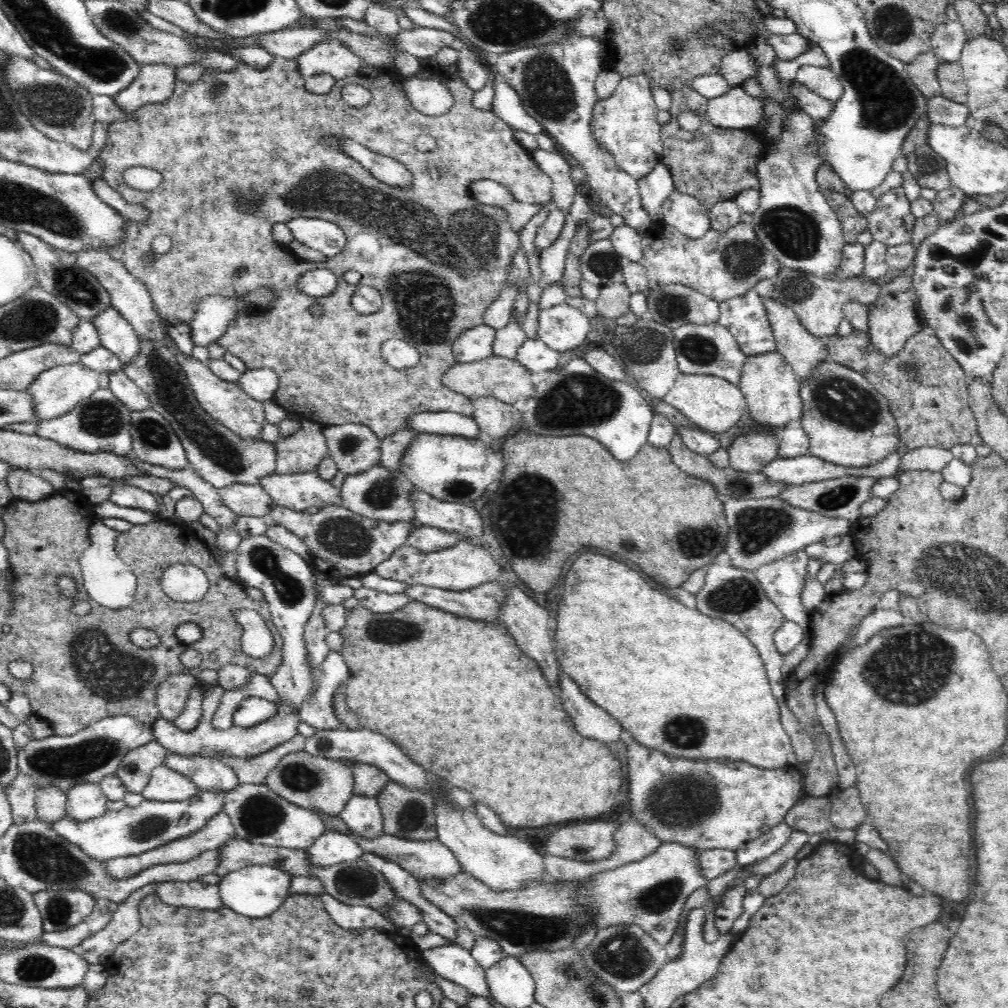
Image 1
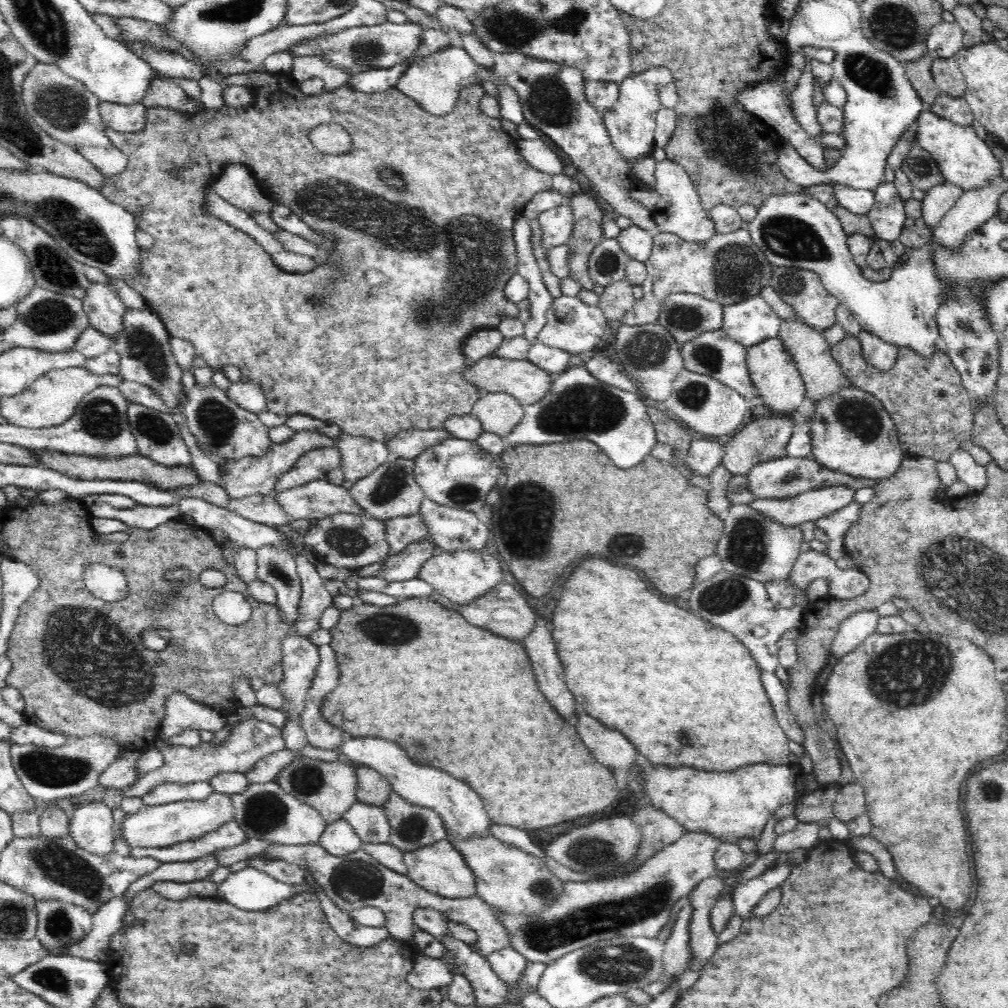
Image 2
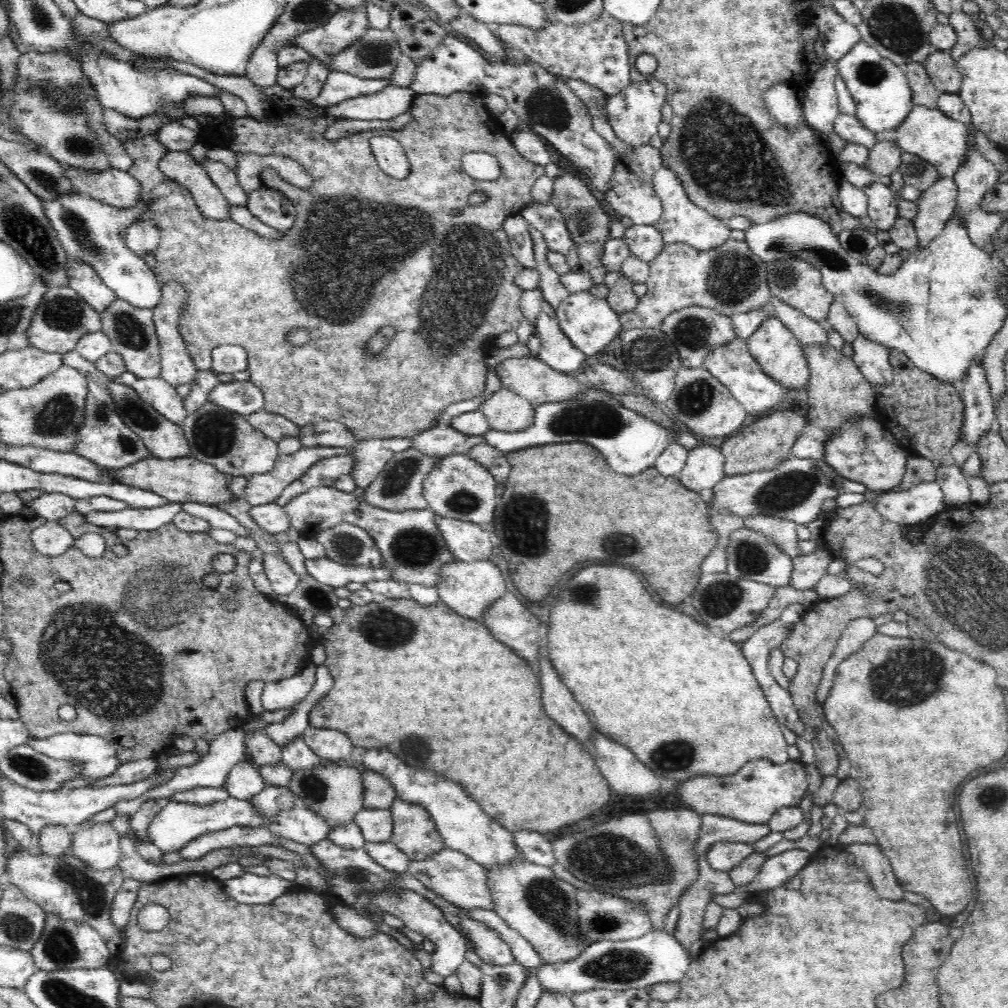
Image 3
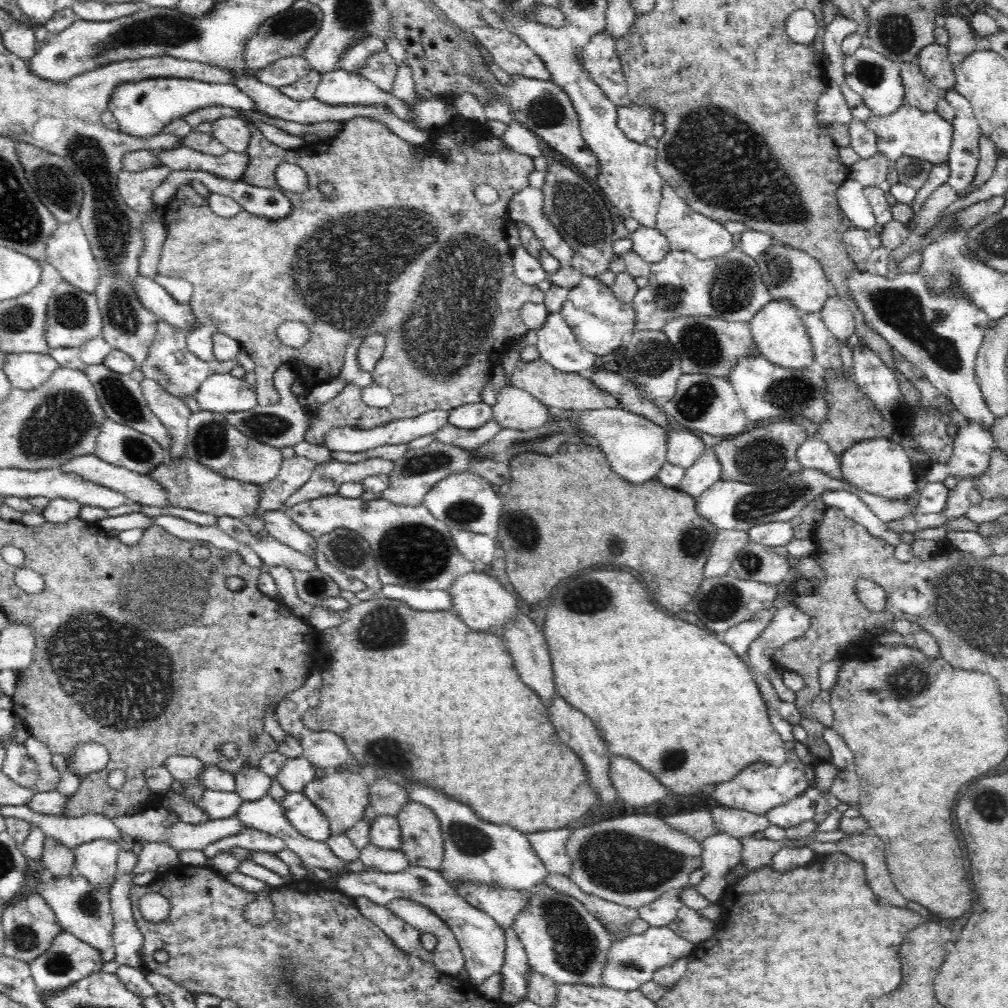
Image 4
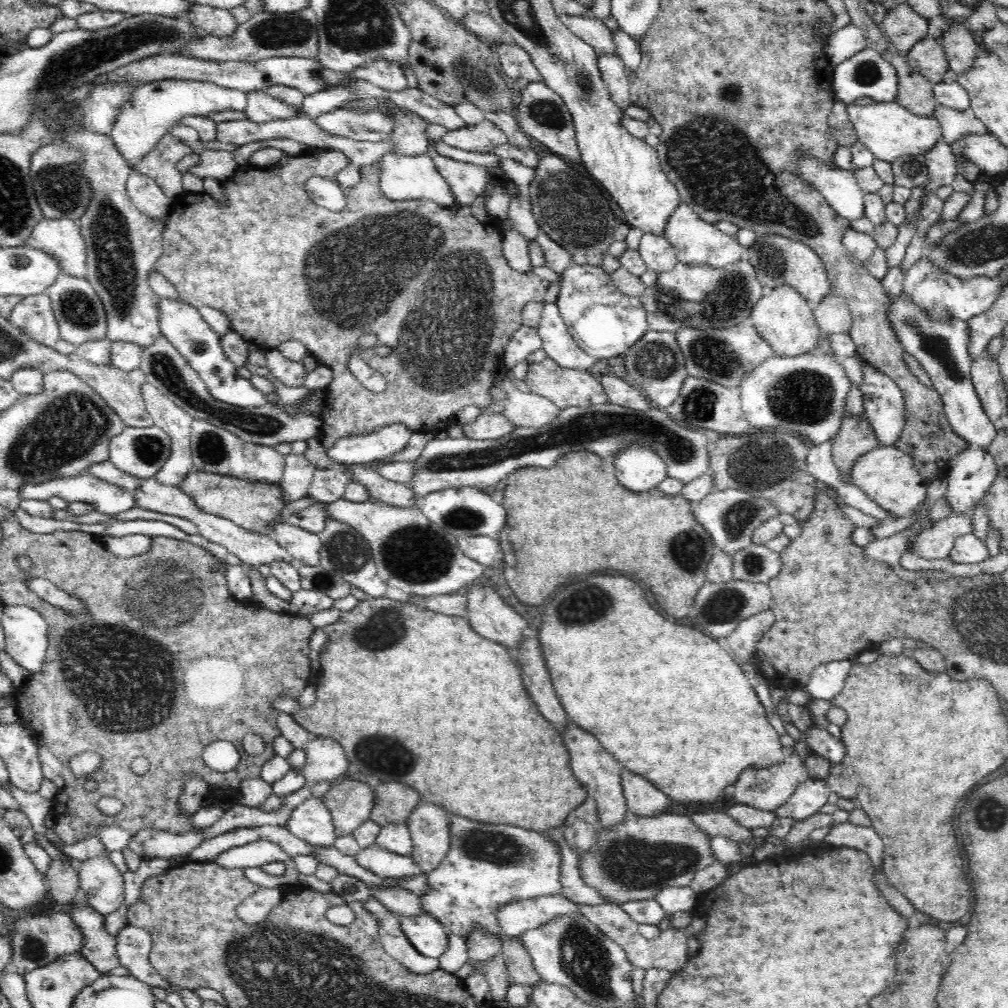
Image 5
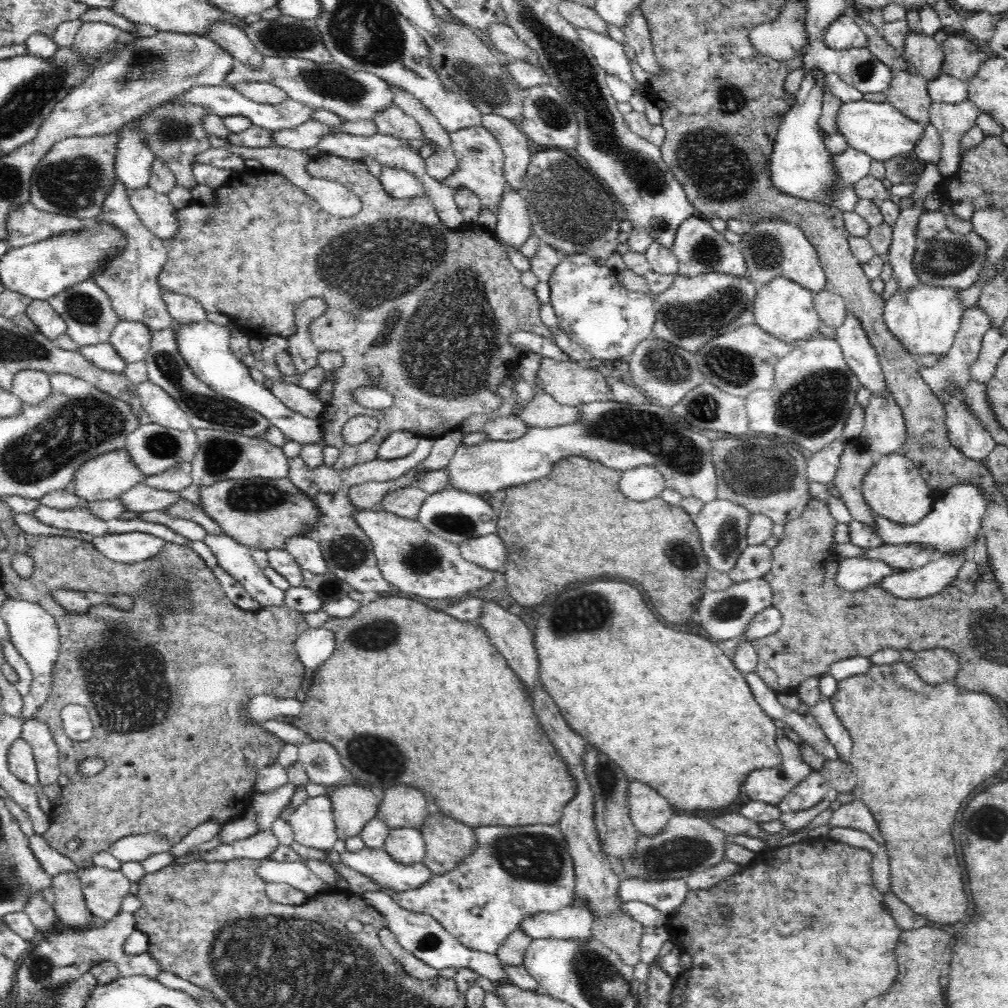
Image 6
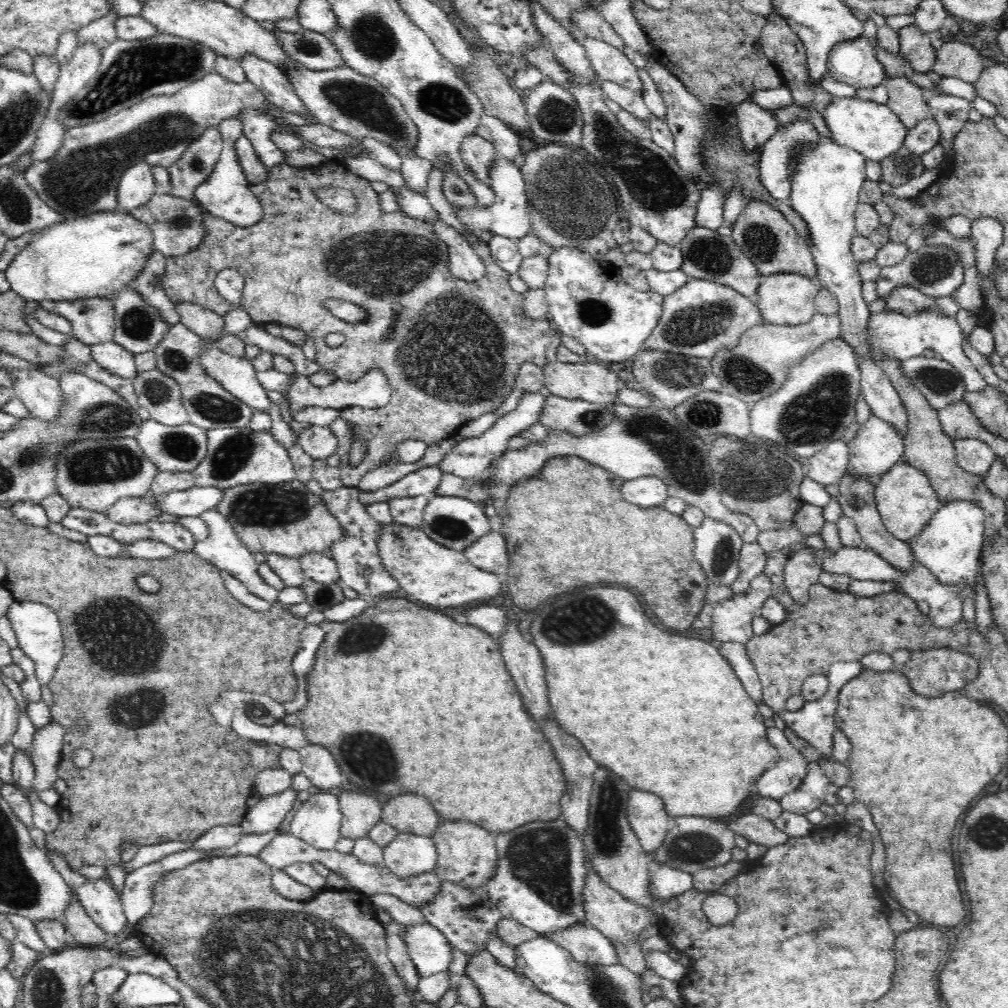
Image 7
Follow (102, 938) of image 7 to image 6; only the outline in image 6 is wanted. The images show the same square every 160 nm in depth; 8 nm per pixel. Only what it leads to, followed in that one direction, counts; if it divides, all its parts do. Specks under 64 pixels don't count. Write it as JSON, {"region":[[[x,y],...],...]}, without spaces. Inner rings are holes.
{"region":[[[62,872],[52,878],[50,898],[58,920],[70,929],[88,929],[93,914],[89,911],[83,889],[74,872]]]}

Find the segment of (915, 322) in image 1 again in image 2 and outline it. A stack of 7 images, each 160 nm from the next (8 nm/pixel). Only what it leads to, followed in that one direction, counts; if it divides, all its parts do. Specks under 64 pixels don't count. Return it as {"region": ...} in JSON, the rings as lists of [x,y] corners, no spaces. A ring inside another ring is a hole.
{"region":[[[861,331],[858,335],[863,359],[878,370],[890,370],[897,361],[898,346],[888,344],[878,337]]]}

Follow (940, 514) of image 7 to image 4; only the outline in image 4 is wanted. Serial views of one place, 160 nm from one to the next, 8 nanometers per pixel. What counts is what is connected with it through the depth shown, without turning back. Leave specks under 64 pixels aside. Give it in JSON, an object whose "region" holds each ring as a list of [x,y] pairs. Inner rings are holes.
{"region":[[[968,422],[965,427],[959,427],[954,436],[950,460],[927,466],[923,480],[943,482],[948,476],[978,480],[990,466],[990,456],[996,448],[994,441],[990,428],[982,428],[979,422]]]}

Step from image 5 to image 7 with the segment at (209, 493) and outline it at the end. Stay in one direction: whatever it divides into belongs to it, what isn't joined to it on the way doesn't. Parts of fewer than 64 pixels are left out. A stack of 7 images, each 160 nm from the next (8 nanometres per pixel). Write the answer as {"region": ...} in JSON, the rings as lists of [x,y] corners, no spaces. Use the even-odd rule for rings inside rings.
{"region":[[[298,479],[278,484],[240,484],[234,488],[224,489],[222,500],[216,509],[226,517],[234,527],[238,539],[253,553],[281,554],[290,558],[300,558],[308,552],[327,554],[328,549],[344,538],[344,528],[340,521],[328,510],[320,495],[315,495],[303,482]]]}

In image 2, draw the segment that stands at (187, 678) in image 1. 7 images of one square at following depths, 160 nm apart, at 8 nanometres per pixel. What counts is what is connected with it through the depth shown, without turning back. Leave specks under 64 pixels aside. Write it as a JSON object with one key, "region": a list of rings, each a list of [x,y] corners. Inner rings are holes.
{"region":[[[174,692],[168,696],[164,706],[164,720],[160,726],[159,738],[172,738],[190,728],[218,732],[226,722],[226,717],[213,708],[202,706],[184,692]]]}

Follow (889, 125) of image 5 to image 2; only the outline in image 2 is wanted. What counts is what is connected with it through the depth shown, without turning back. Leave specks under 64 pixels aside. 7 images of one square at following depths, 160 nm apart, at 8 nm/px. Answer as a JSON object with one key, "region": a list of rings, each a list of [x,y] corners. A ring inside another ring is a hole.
{"region":[[[925,106],[913,127],[916,133],[916,143],[936,160],[947,182],[967,191],[985,187],[1001,178],[998,159],[988,147],[988,141],[980,138],[973,126],[954,124]]]}

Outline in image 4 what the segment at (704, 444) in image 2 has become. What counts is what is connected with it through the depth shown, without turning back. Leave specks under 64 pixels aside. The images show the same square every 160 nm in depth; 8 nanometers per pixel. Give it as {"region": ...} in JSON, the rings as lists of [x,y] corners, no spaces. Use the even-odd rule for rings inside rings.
{"region":[[[707,449],[690,468],[686,468],[679,489],[699,497],[715,482],[721,480],[722,465],[712,450]]]}

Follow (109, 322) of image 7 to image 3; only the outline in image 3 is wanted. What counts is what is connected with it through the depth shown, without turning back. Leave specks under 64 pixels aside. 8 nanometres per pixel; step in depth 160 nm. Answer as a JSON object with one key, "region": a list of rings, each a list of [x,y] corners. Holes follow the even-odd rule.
{"region":[[[64,286],[64,288],[49,288],[27,332],[31,347],[63,355],[75,350],[77,343],[85,335],[99,332],[102,326],[100,314],[88,305],[88,302],[85,302],[76,290],[70,286]]]}

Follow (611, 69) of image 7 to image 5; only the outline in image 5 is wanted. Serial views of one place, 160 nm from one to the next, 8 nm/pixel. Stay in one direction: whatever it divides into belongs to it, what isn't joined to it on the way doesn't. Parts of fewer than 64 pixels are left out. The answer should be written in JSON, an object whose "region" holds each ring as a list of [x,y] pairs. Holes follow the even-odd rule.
{"region":[[[559,15],[558,18],[578,38],[592,46],[597,55],[617,52],[616,43],[612,39],[612,31],[600,19],[596,17],[584,18],[583,16],[566,15]]]}

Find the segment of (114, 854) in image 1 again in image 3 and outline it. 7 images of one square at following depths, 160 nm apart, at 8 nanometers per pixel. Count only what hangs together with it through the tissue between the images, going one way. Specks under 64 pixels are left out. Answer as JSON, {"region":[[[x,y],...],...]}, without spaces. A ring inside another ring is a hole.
{"region":[[[228,796],[226,800],[216,802],[208,807],[190,805],[182,802],[170,802],[148,827],[150,841],[163,852],[176,852],[184,848],[191,840],[205,835],[224,830],[230,827],[262,828],[267,826],[267,818],[261,816],[248,800],[240,800]]]}

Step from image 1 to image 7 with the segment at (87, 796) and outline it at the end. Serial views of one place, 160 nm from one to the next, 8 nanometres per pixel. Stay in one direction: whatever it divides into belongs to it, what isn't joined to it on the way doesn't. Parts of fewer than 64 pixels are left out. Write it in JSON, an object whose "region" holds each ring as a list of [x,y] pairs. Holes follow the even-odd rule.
{"region":[[[110,878],[87,880],[75,890],[77,899],[100,928],[112,936],[120,934],[127,926],[127,916]]]}

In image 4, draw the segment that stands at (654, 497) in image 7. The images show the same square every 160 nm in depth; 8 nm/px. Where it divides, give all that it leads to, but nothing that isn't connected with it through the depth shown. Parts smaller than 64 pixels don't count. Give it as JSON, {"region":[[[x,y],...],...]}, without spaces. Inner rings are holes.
{"region":[[[614,409],[592,410],[592,411],[564,411],[552,410],[550,418],[555,421],[558,417],[576,419],[576,431],[588,438],[594,437],[607,461],[610,462],[612,470],[628,480],[630,484],[644,484],[652,478],[657,478],[660,468],[668,461],[667,456],[667,434],[669,428],[662,428],[660,424],[650,420],[648,417],[640,416],[634,412]]]}

